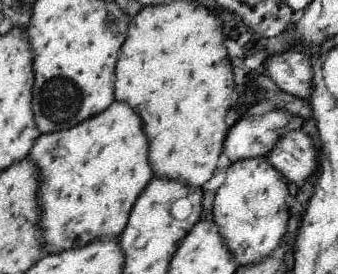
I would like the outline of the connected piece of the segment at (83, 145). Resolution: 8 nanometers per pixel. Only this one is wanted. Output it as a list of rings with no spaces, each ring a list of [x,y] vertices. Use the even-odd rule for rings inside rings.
[[[117,100],[109,112],[91,116],[77,128],[41,134],[29,156],[41,172],[39,200],[45,254],[83,248],[93,240],[117,238],[127,226],[131,206],[151,178],[141,120],[127,104]]]

